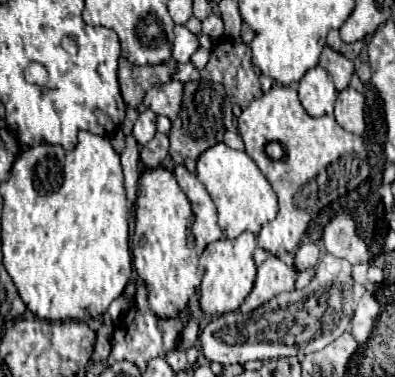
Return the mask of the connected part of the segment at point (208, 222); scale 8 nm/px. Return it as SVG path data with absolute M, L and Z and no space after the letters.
M176 165L174 175L178 179L178 185L182 187L182 191L186 193L186 197L192 203L192 211L196 217L196 221L192 225L192 233L196 239L196 251L200 255L206 249L206 245L224 239L224 233L218 225L216 207L214 207L212 197L206 191L206 187L198 181L198 177L194 173L190 173L188 169L182 169L182 165Z

